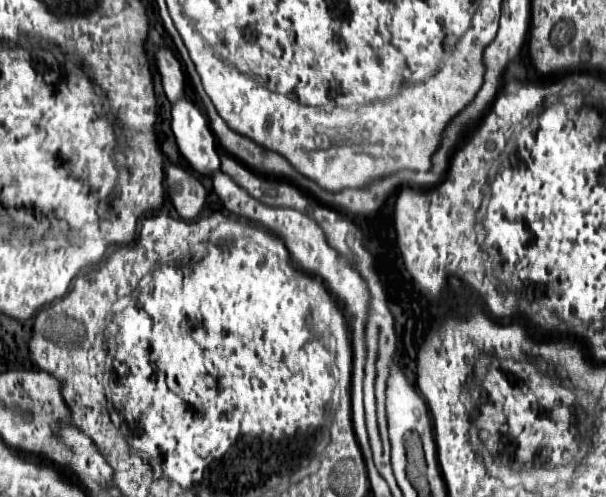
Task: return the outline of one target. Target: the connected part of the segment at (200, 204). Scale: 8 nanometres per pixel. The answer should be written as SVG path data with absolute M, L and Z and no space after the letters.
M168 166L164 182L168 198L184 220L194 220L202 214L206 208L206 190L198 178L178 166Z

